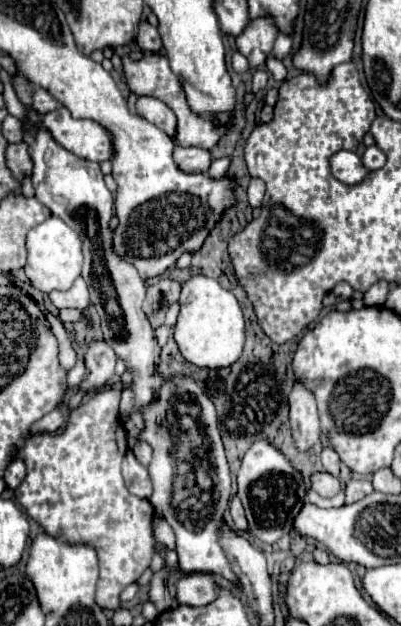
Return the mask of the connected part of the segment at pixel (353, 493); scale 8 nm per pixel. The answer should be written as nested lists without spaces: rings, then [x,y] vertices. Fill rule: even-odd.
[[[351,479],[347,483],[347,503],[359,501],[361,497],[369,495],[373,491],[373,485],[369,479]]]

